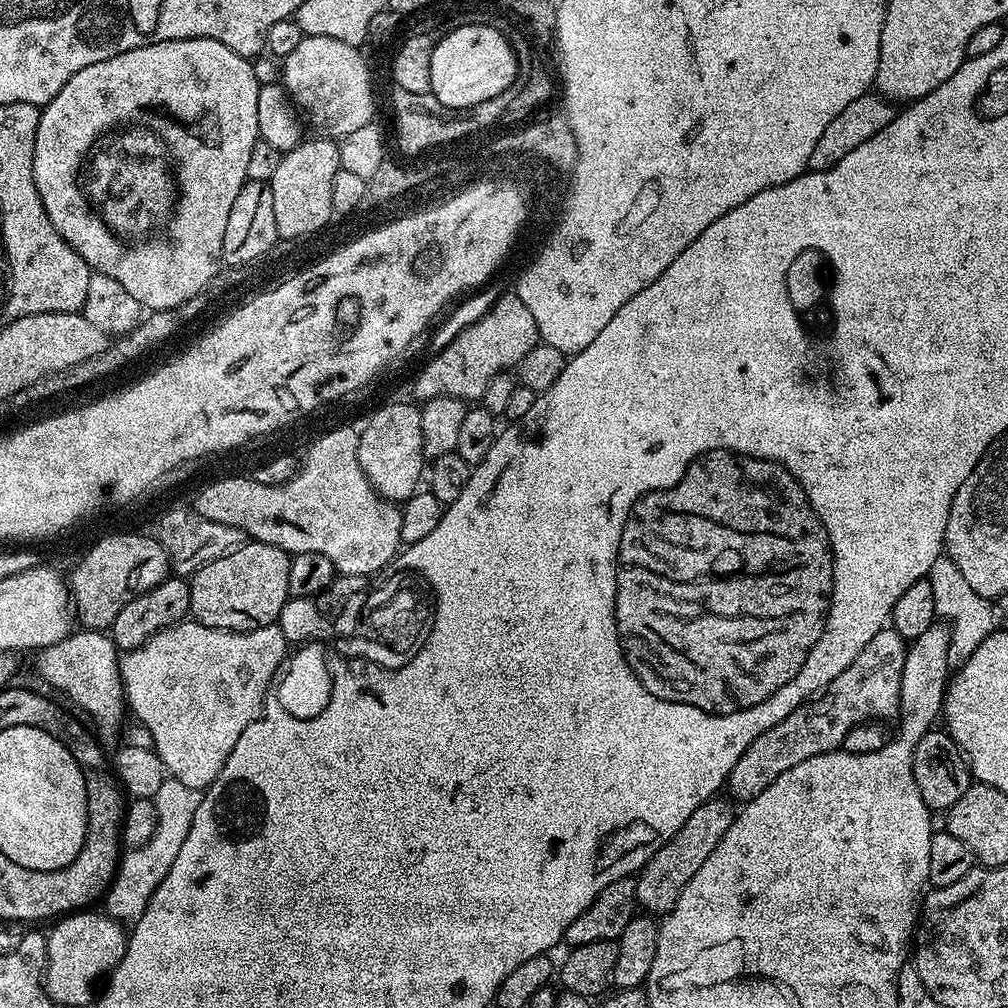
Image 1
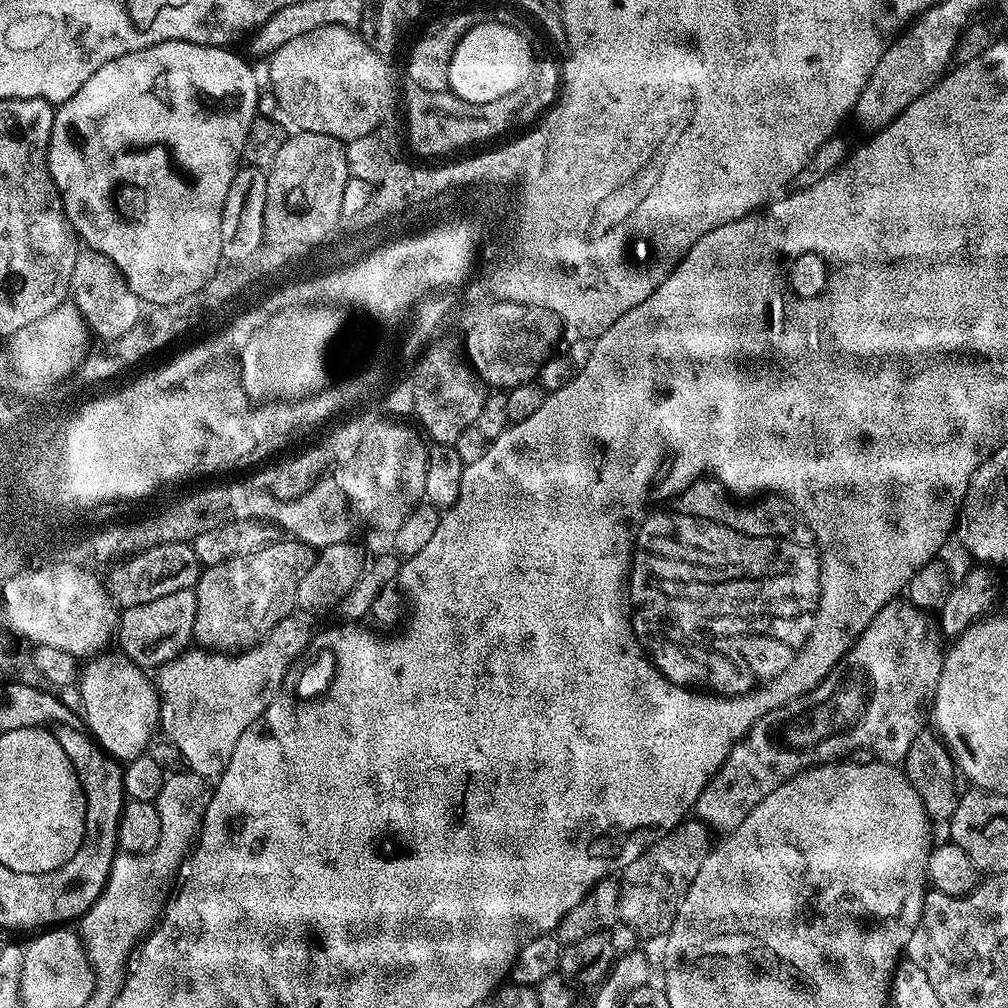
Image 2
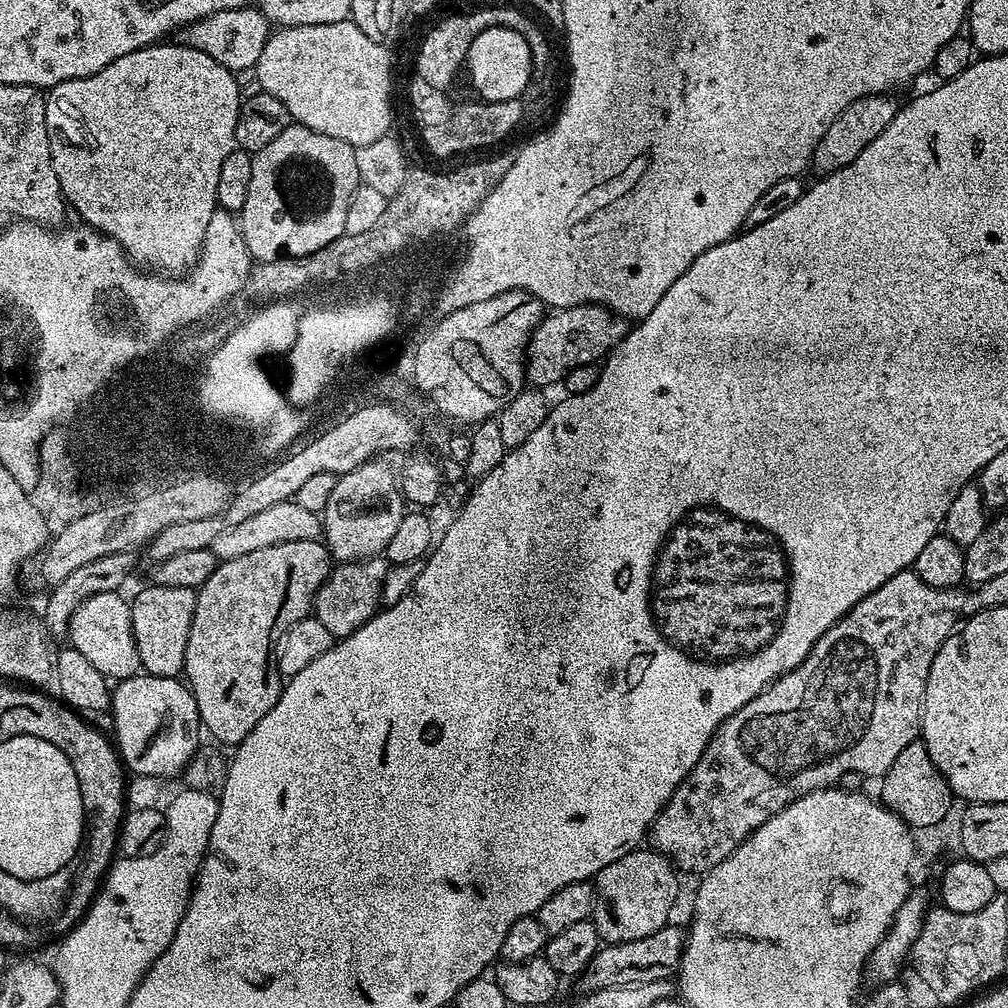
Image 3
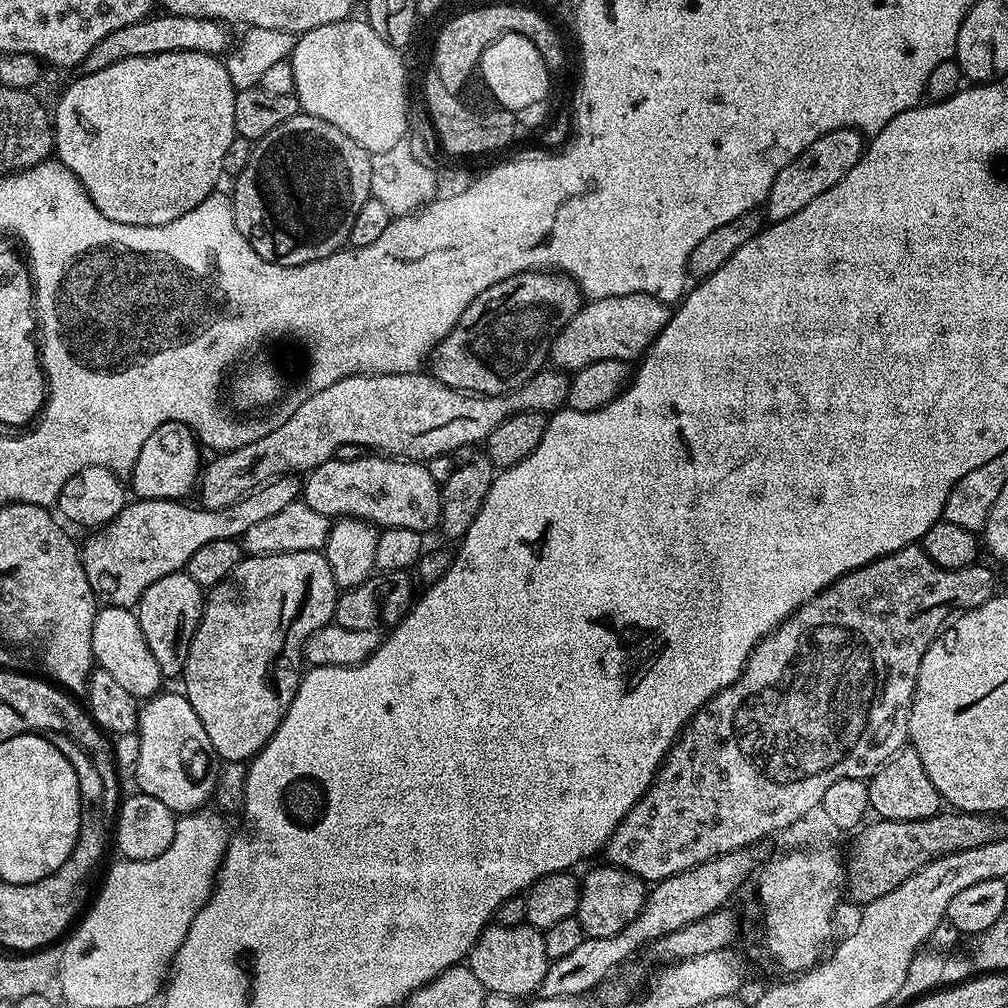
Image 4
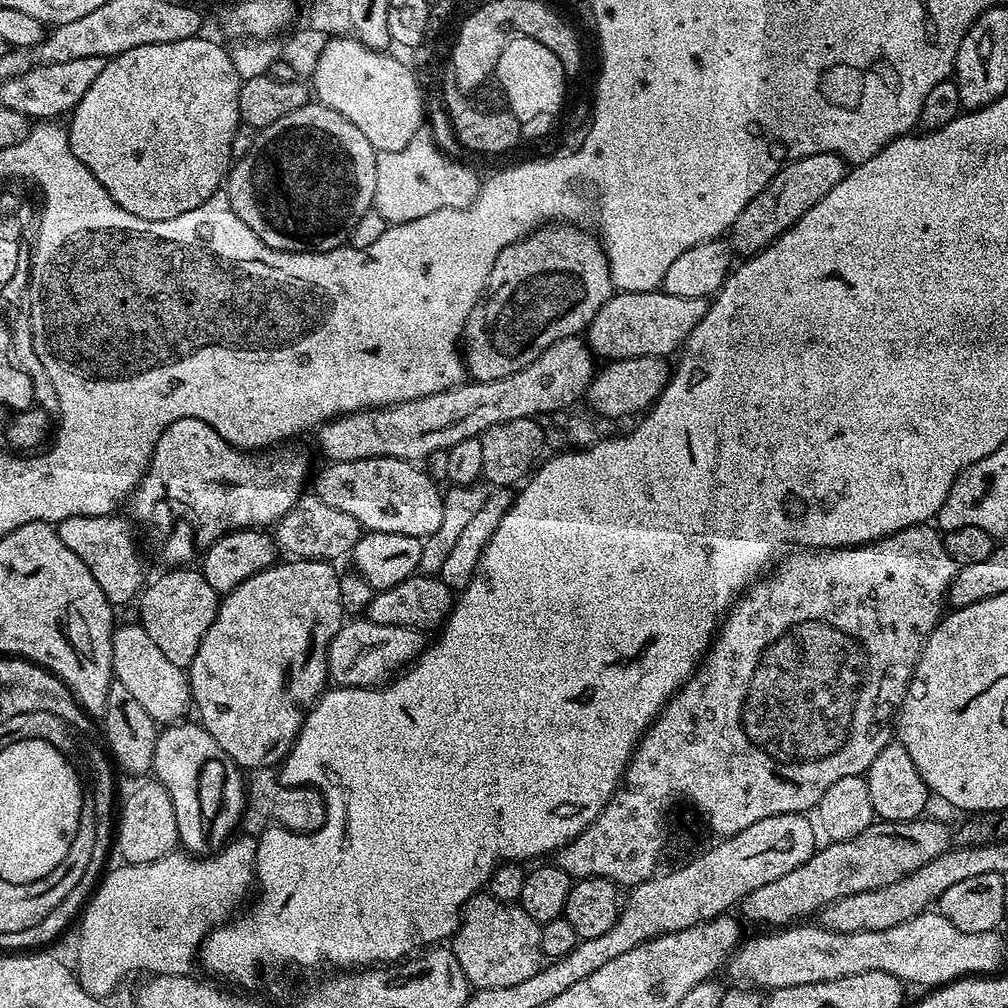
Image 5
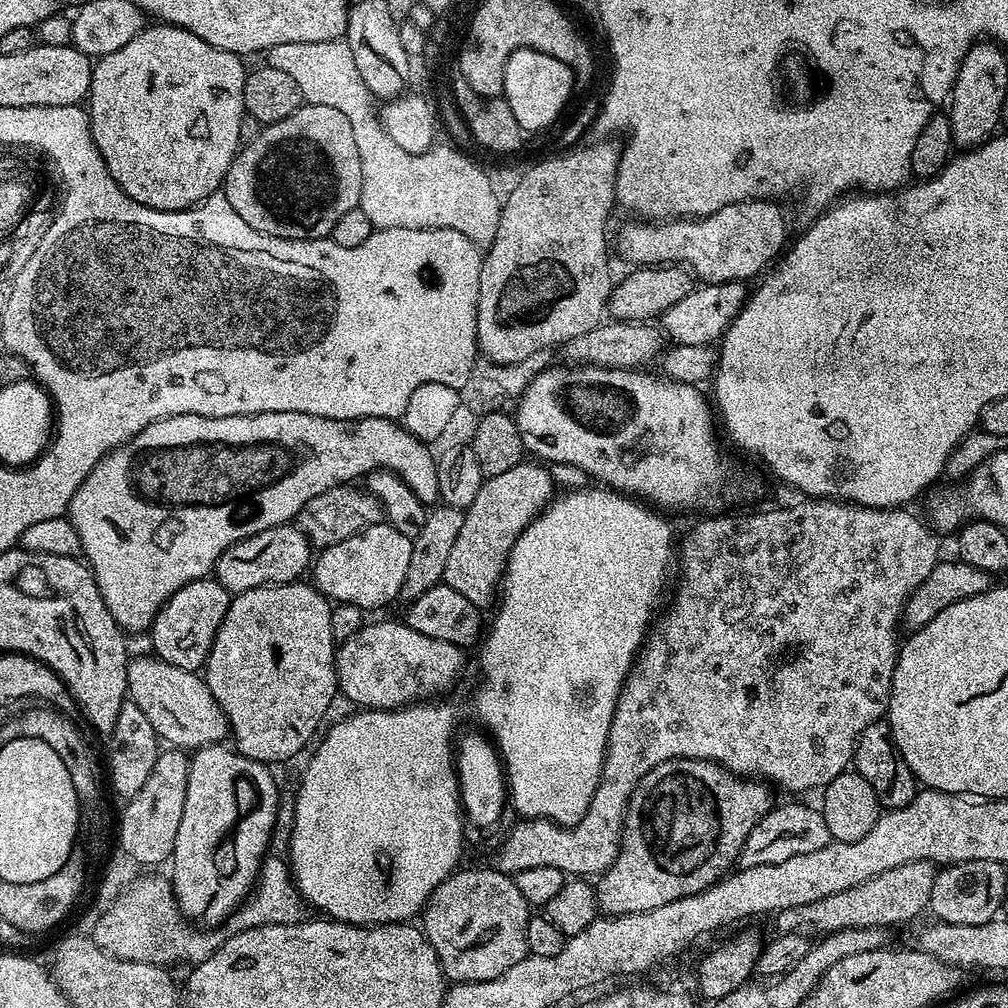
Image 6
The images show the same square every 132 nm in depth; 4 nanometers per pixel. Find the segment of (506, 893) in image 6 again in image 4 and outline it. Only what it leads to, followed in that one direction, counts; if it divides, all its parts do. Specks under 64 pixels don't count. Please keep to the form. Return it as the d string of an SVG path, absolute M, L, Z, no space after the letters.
M499 922L493 923L484 929L484 933L478 937L476 945L472 947L466 957L466 967L474 974L474 978L478 978L478 982L482 982L485 993L510 994L517 998L528 998L539 993L542 978L546 978L549 963L543 931L533 928L527 923L519 924L513 928L502 926Z

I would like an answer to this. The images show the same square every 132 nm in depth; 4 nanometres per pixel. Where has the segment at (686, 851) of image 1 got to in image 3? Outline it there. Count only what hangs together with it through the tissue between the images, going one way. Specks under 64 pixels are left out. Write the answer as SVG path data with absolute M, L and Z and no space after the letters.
M641 846L630 854L622 854L618 862L610 862L594 878L596 904L591 919L601 941L604 944L634 942L634 938L646 938L654 930L669 927L668 919L680 896L679 878L676 865L651 846Z

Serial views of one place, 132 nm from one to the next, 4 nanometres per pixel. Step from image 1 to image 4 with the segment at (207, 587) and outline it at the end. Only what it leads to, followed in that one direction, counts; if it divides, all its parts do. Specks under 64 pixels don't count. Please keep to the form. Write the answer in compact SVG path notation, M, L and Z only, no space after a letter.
M323 551L287 552L286 554L270 554L269 556L245 555L236 563L234 570L230 570L230 574L226 574L226 578L219 580L207 593L204 609L198 622L198 630L194 630L194 638L190 642L190 654L186 658L182 677L182 683L184 683L182 694L190 702L190 706L194 706L194 714L198 714L202 726L206 729L206 738L210 738L217 757L221 761L251 761L252 757L264 749L266 742L270 742L270 738L278 730L286 710L290 710L290 702L294 702L294 694L300 685L302 675L300 664L302 665L306 638L310 638L310 634L314 634L314 630L333 623L336 614L337 595L338 589L334 582L334 574L330 570L330 562L324 556Z

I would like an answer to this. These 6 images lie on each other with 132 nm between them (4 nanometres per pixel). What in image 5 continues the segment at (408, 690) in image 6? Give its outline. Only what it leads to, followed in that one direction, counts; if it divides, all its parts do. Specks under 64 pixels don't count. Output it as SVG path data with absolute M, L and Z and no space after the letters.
M367 618L349 619L334 634L328 647L328 674L333 685L341 688L383 686L401 670L407 669L426 647L425 633L402 626L378 626Z

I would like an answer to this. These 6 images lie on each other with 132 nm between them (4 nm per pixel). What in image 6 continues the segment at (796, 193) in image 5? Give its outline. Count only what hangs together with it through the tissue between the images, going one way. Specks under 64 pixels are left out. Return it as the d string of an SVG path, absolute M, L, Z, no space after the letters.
M775 199L740 200L736 204L722 206L722 210L718 210L713 216L673 218L667 222L632 222L636 224L630 224L624 230L624 256L632 266L682 262L683 267L689 269L697 281L706 284L721 284L731 280L748 282L751 276L759 277L785 251L789 243L788 220L776 204L779 203Z

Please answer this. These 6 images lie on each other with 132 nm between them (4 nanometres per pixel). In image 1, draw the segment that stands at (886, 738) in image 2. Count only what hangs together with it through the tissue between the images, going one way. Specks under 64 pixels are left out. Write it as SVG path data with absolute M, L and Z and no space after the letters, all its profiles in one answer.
M891 626L874 634L874 638L866 642L862 654L858 654L858 658L854 658L854 662L850 662L823 692L804 701L789 716L782 718L778 726L770 726L766 734L758 734L758 738L746 746L746 754L734 762L734 770L728 775L727 795L736 802L750 801L775 782L778 774L786 774L786 770L798 766L798 762L837 751L850 730L858 725L895 721L900 714L902 668L907 653L906 641Z

